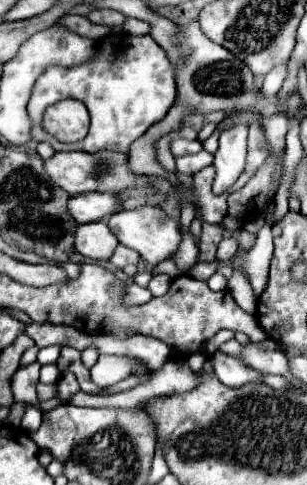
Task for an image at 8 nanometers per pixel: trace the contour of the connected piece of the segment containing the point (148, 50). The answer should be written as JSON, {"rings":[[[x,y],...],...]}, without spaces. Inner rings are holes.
{"rings":[[[113,33],[99,43],[97,59],[77,67],[49,67],[35,83],[29,99],[29,117],[33,119],[33,139],[47,141],[55,151],[87,151],[101,149],[129,151],[129,145],[141,137],[153,123],[161,121],[175,103],[177,85],[173,79],[173,65],[163,47],[149,35],[137,37],[127,33]],[[61,99],[79,99],[87,105],[91,127],[79,143],[59,143],[43,129],[43,113],[49,105]]]}

